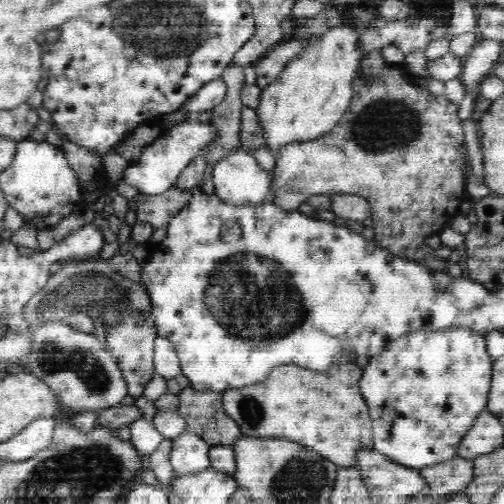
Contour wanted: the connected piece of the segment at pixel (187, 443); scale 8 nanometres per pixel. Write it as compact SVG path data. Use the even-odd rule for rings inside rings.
M188 433L172 438L170 462L174 474L198 473L211 467L209 461L210 444L198 437L196 433Z

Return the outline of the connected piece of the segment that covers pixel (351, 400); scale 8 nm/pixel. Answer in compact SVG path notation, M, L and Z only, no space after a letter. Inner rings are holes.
M346 355L338 356L328 372L312 372L306 368L294 368L294 364L286 364L286 368L274 368L263 382L246 387L231 389L223 393L223 406L228 415L241 426L245 437L255 438L290 438L308 450L320 452L339 467L356 467L358 451L373 449L373 433L370 426L369 409L362 400L358 390L358 382L363 376L363 368L352 364Z

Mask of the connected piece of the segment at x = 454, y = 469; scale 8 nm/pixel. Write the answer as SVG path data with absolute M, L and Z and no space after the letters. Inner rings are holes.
M456 456L448 462L421 468L419 473L438 502L446 502L450 496L462 494L473 482L473 461Z

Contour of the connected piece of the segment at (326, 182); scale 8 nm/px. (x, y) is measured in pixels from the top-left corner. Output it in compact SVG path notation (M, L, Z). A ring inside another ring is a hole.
M388 68L378 80L372 80L372 82L366 82L360 76L360 82L356 82L356 86L352 89L354 89L354 96L352 96L347 112L340 119L338 128L330 130L329 134L322 136L319 140L294 143L284 148L283 155L280 159L276 160L275 171L271 175L271 187L268 194L270 202L278 205L280 208L294 211L306 202L308 196L319 194L331 195L332 193L358 194L358 196L362 196L367 202L370 202L371 218L373 220L372 226L376 230L375 243L380 248L384 248L388 252L393 253L394 256L399 256L403 259L408 258L411 261L426 260L426 262L422 262L420 265L426 265L426 267L430 267L438 272L439 270L446 270L447 264L444 264L444 259L440 260L440 258L436 258L430 248L424 248L424 238L428 238L430 234L436 234L436 232L448 228L454 218L458 216L460 204L468 200L468 197L462 198L464 196L464 172L466 172L466 168L464 168L466 145L464 134L462 134L462 117L460 116L459 105L454 101L450 101L446 96L432 96L426 90L420 90L420 88L412 86L404 78L404 72L398 70L398 68Z

